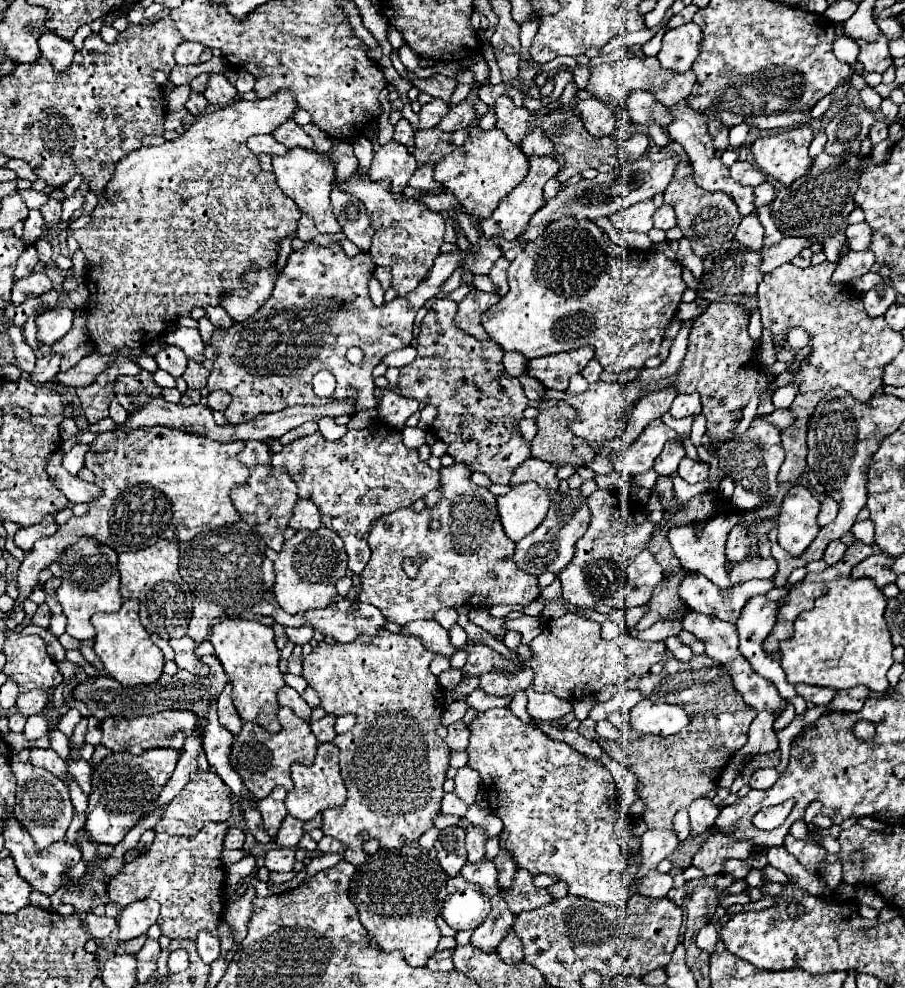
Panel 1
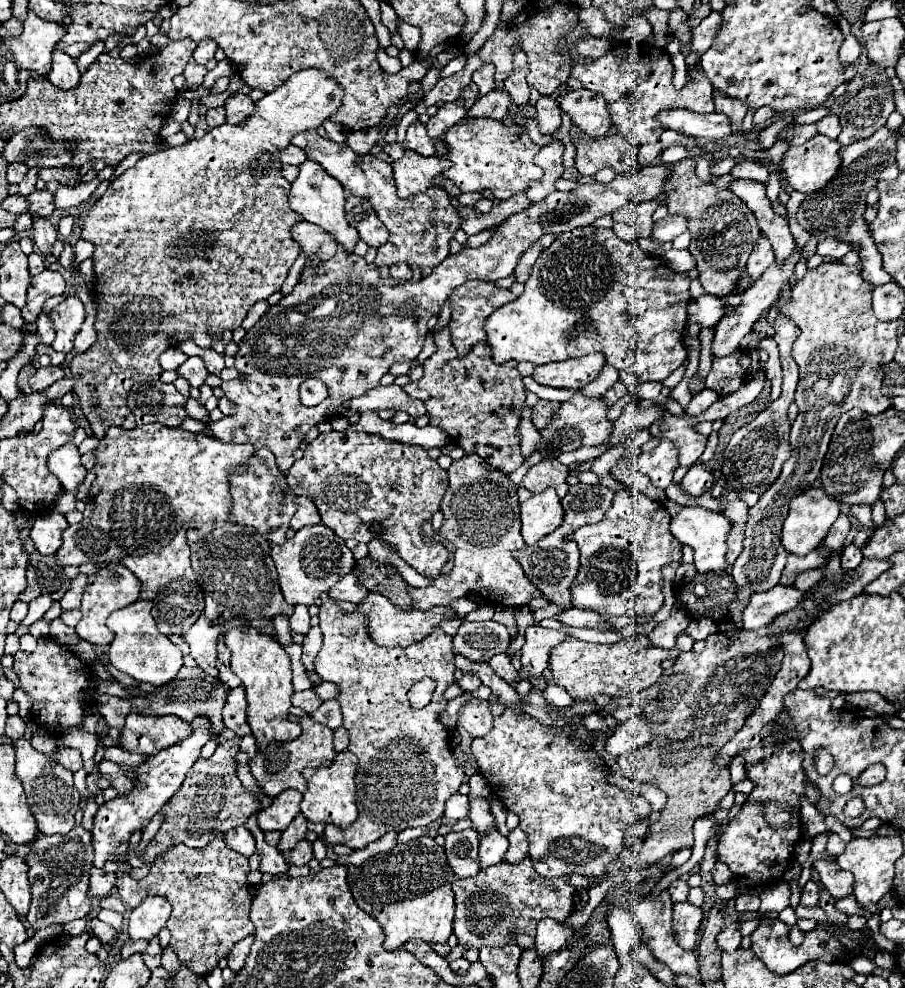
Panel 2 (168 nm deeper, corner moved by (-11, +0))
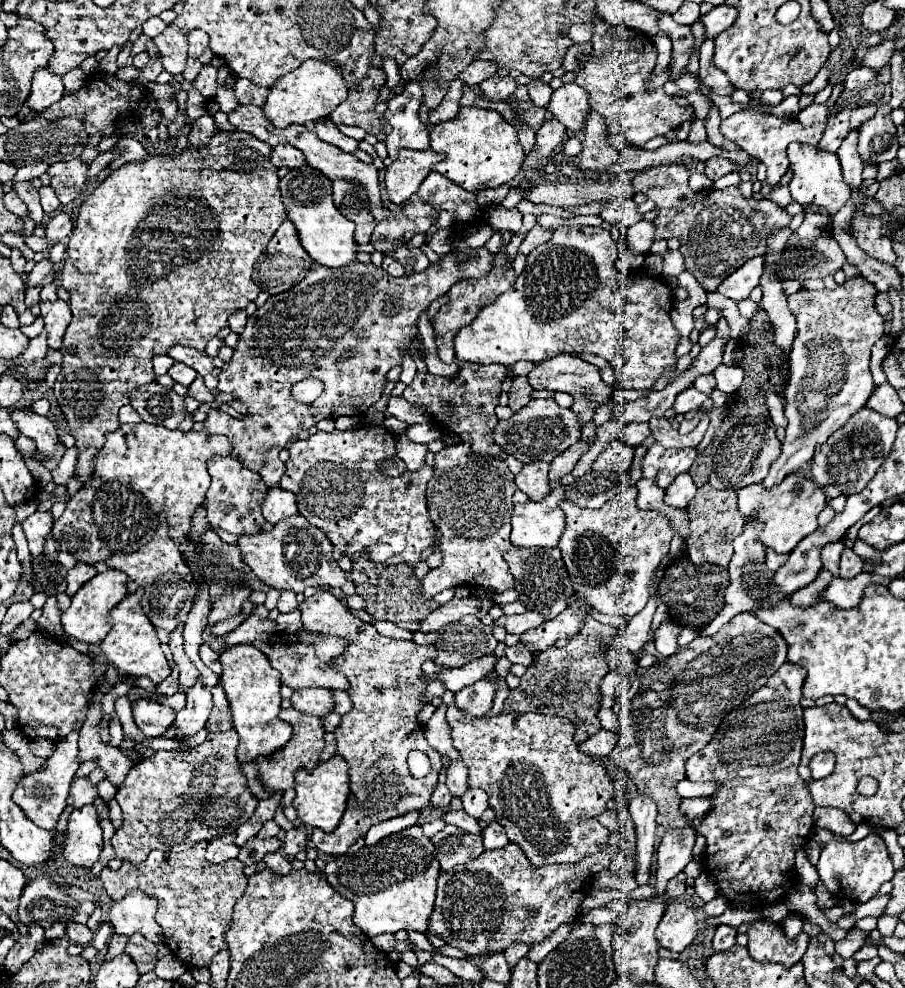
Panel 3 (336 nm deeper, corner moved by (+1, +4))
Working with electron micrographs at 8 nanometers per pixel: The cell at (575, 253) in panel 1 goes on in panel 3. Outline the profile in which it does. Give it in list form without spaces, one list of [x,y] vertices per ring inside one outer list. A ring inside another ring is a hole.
[[[593,226],[557,228],[547,244],[541,244],[527,256],[527,266],[513,288],[485,306],[471,326],[465,326],[455,336],[457,360],[511,366],[517,360],[531,360],[537,364],[557,354],[589,352],[609,362],[617,376],[617,388],[651,388],[655,380],[677,362],[675,346],[679,342],[679,332],[669,318],[675,300],[663,278],[645,276],[641,270],[621,276],[615,268],[615,260],[617,244],[609,230]]]

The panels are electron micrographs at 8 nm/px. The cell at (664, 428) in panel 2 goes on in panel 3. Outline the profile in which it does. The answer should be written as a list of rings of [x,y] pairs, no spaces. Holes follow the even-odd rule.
[[[707,414],[701,416],[699,426],[693,432],[689,432],[689,434],[679,434],[667,418],[651,418],[649,420],[651,434],[655,436],[655,440],[661,446],[667,446],[667,448],[695,448],[701,442],[707,426],[709,426]]]

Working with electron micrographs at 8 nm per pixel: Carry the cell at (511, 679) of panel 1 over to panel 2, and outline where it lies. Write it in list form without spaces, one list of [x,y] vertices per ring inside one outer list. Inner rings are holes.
[[[539,624],[529,626],[525,630],[525,646],[521,648],[521,676],[541,676],[543,670],[549,666],[551,648],[555,648],[555,644],[561,644],[567,636],[569,634],[565,630],[547,630]]]

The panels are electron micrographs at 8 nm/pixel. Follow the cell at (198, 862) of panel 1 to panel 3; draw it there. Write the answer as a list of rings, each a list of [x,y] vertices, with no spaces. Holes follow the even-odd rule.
[[[207,842],[185,852],[161,852],[155,850],[143,864],[123,864],[119,870],[103,868],[101,882],[111,900],[123,898],[131,890],[143,890],[159,900],[156,921],[163,928],[167,948],[187,966],[205,968],[211,958],[227,946],[225,932],[231,926],[231,916],[237,900],[245,894],[247,876],[243,874],[245,864],[227,860],[223,864],[211,864],[205,860]]]

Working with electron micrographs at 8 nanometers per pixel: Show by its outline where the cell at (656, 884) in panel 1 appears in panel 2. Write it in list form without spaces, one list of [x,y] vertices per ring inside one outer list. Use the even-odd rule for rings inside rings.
[[[675,880],[669,886],[669,894],[671,894],[673,902],[687,902],[687,892],[689,892],[689,886],[683,880]]]

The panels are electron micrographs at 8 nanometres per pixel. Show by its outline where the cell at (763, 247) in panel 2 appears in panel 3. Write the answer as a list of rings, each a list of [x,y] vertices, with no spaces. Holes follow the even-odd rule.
[[[755,256],[755,258],[747,260],[741,268],[737,268],[727,280],[723,280],[723,284],[717,288],[717,292],[735,302],[741,302],[741,300],[749,298],[751,290],[759,284],[761,272],[763,272],[763,258]]]

